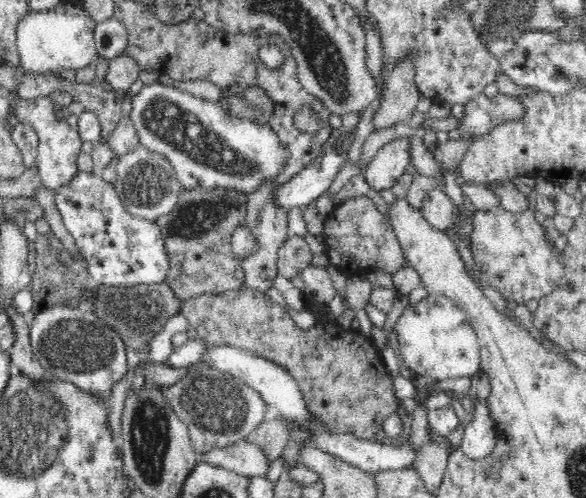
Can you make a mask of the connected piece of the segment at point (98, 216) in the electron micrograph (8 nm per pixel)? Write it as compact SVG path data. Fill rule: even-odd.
M77 172L76 178L55 196L55 203L65 227L75 239L82 257L87 261L87 270L93 285L135 286L139 284L157 284L166 280L170 270L170 257L166 250L164 234L155 221L135 218L123 207L116 192L116 186L106 182L92 172Z

